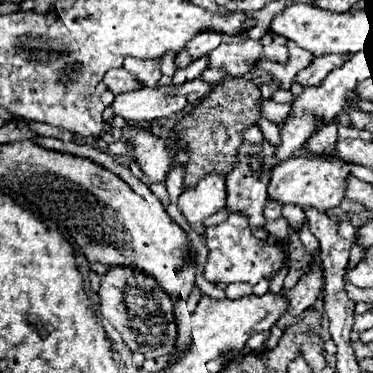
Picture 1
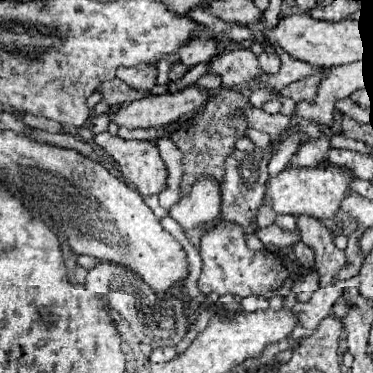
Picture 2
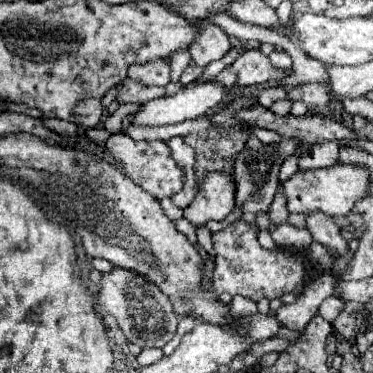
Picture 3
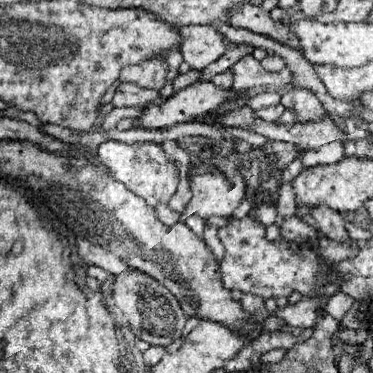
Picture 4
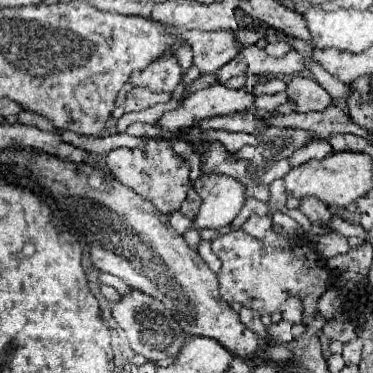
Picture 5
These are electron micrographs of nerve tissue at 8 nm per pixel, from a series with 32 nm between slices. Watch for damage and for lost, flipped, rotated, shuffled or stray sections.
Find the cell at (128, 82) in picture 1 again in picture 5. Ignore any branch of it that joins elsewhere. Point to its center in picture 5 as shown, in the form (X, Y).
(139, 99)

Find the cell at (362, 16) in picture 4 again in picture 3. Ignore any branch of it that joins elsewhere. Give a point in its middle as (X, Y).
(355, 6)

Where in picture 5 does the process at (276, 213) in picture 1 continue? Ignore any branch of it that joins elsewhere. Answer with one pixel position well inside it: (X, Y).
(278, 193)

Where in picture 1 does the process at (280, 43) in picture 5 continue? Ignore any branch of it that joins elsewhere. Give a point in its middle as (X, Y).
(279, 54)

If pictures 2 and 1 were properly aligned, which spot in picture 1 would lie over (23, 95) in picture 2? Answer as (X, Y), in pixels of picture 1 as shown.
(40, 105)

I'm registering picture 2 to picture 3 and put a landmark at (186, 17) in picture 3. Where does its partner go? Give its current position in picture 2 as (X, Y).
(174, 17)

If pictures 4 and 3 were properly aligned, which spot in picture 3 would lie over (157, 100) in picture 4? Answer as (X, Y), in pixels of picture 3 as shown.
(164, 96)

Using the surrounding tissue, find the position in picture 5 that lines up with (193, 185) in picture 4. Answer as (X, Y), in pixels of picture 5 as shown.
(203, 190)

